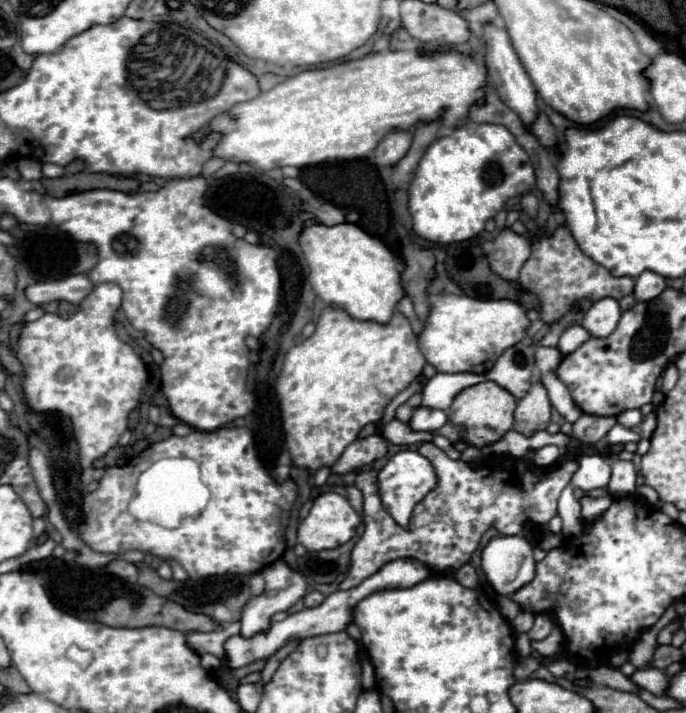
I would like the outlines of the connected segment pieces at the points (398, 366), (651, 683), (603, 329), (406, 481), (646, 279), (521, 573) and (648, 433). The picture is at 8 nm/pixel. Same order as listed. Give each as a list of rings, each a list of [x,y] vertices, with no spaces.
[[[326,307],[316,321],[312,337],[286,353],[284,371],[276,381],[276,397],[284,415],[284,435],[292,463],[308,467],[312,475],[318,467],[334,467],[344,449],[358,437],[358,431],[382,417],[384,407],[422,373],[424,363],[426,359],[412,325],[400,311],[394,311],[388,323],[376,323],[354,319],[338,307]]]
[[[654,667],[636,671],[636,673],[632,675],[632,681],[634,681],[636,685],[640,685],[642,689],[646,689],[646,691],[658,695],[658,697],[666,697],[666,691],[668,691],[668,687],[670,687],[668,675],[666,675],[664,671],[660,671],[660,669],[654,669]]]
[[[604,297],[604,299],[592,303],[592,307],[586,311],[582,327],[592,337],[606,337],[618,325],[620,315],[622,315],[622,311],[620,311],[618,301],[612,297]]]
[[[406,449],[388,459],[388,463],[376,475],[376,485],[378,485],[378,497],[382,499],[384,509],[394,517],[398,525],[404,527],[412,517],[414,505],[418,505],[438,485],[438,477],[432,463],[424,455],[420,455],[418,451]]]
[[[644,271],[642,275],[636,277],[636,287],[634,287],[634,297],[636,301],[646,301],[654,299],[656,295],[662,293],[666,287],[666,279],[654,271]]]
[[[522,535],[494,537],[482,551],[482,571],[500,595],[512,595],[534,579],[532,545]]]
[[[650,413],[649,415],[643,418],[643,421],[641,423],[642,438],[647,438],[647,439],[651,438],[657,425],[657,420],[655,419],[657,419],[656,413]]]

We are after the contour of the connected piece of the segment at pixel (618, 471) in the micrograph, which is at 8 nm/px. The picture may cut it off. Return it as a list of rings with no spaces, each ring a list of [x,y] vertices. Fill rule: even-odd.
[[[616,459],[612,463],[612,477],[608,483],[608,491],[612,497],[622,497],[622,495],[634,495],[636,491],[636,467],[632,461],[622,461]]]

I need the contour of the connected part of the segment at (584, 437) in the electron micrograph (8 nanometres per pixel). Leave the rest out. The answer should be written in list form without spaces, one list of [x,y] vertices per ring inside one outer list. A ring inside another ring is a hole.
[[[584,413],[576,423],[574,423],[574,435],[582,443],[596,443],[606,433],[616,425],[616,417],[598,417],[598,415],[588,415]]]

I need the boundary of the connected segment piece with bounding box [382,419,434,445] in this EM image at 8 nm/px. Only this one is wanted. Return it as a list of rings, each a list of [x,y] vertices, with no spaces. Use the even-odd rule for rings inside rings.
[[[392,419],[384,429],[382,435],[392,441],[394,445],[416,445],[416,443],[426,443],[432,441],[432,433],[424,431],[410,431],[410,427],[398,419]]]

